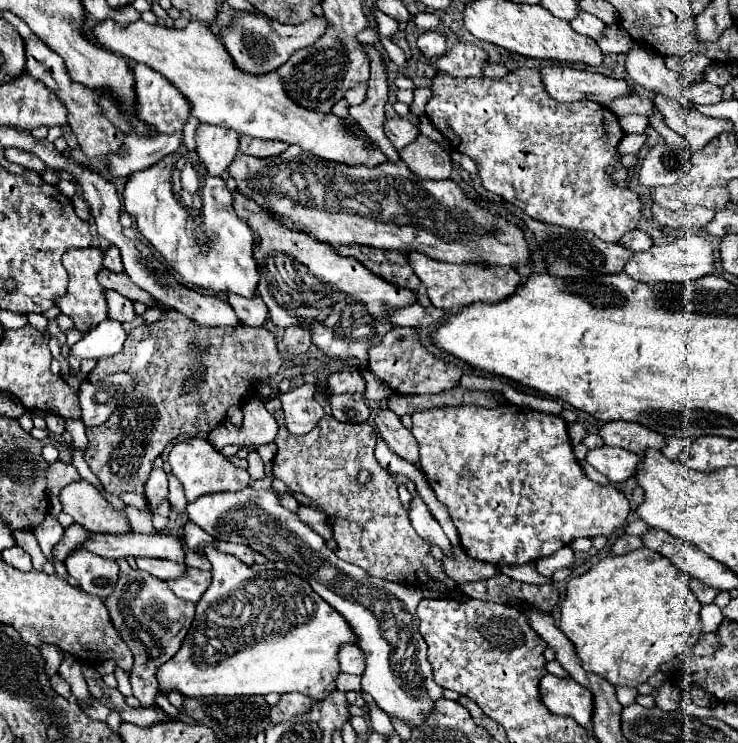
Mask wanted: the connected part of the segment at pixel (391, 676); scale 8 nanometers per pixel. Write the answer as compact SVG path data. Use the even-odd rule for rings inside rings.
M242 488L238 492L216 492L190 502L188 518L216 540L246 544L268 560L284 560L286 566L304 578L316 594L326 600L356 634L358 646L366 658L362 690L374 698L386 714L402 718L412 726L422 722L422 714L432 712L442 688L432 678L432 666L426 660L426 642L418 632L416 606L424 598L422 588L412 584L388 582L368 576L358 566L340 560L310 526L280 504L274 490Z

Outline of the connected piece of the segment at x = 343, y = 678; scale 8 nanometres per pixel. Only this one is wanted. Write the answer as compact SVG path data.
M340 672L340 674L338 674L338 680L336 680L336 688L338 688L338 690L344 690L344 692L360 690L360 676Z

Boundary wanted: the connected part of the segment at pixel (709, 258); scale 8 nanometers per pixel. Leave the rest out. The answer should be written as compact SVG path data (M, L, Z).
M686 234L678 238L672 244L664 246L652 246L646 252L636 252L632 260L624 266L624 272L644 284L656 284L656 282L682 282L682 284L692 284L702 276L714 274L714 246L698 234Z

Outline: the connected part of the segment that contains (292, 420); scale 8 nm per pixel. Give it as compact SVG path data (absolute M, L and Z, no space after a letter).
M304 384L278 396L284 408L284 424L292 436L308 434L324 416L324 408L314 400L314 386Z

